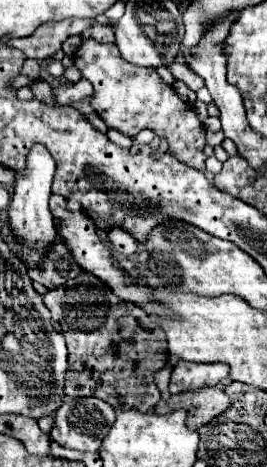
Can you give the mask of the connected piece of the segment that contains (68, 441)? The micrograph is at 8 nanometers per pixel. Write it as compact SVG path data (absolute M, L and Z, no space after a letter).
M70 397L62 403L62 407L54 415L54 427L50 431L52 441L60 447L76 449L76 451L98 451L100 441L108 435L110 425L114 423L114 407L96 397Z

